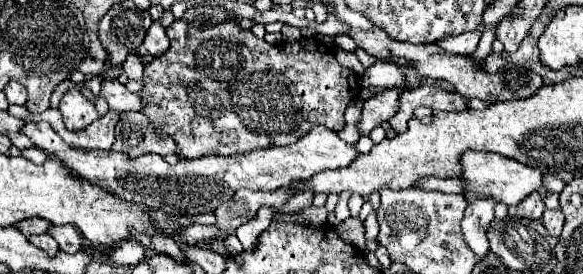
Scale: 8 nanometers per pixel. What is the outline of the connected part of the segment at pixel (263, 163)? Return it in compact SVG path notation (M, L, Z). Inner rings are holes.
M24 123L22 133L30 137L30 141L44 149L46 153L58 157L66 167L78 173L82 179L104 187L126 201L144 203L152 209L160 209L170 215L200 215L204 211L212 211L218 205L232 199L232 195L248 187L252 191L276 191L282 185L290 185L292 181L310 179L316 173L328 169L340 169L350 165L358 151L344 143L336 131L316 125L308 131L300 141L284 147L268 147L242 155L206 155L196 159L180 159L176 165L168 165L160 155L142 155L138 159L128 157L126 153L116 151L100 151L100 149L72 149L64 143L58 133L44 123Z

